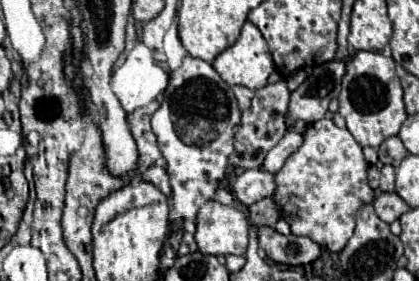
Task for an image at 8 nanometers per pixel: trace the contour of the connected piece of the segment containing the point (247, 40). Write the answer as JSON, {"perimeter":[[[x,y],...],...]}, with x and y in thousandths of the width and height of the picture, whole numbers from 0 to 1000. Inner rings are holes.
{"perimeter":[[[601,78],[578,93],[573,135],[520,192],[506,235],[549,306],[573,299],[597,320],[635,306],[640,270],[654,256],[640,157]]]}

